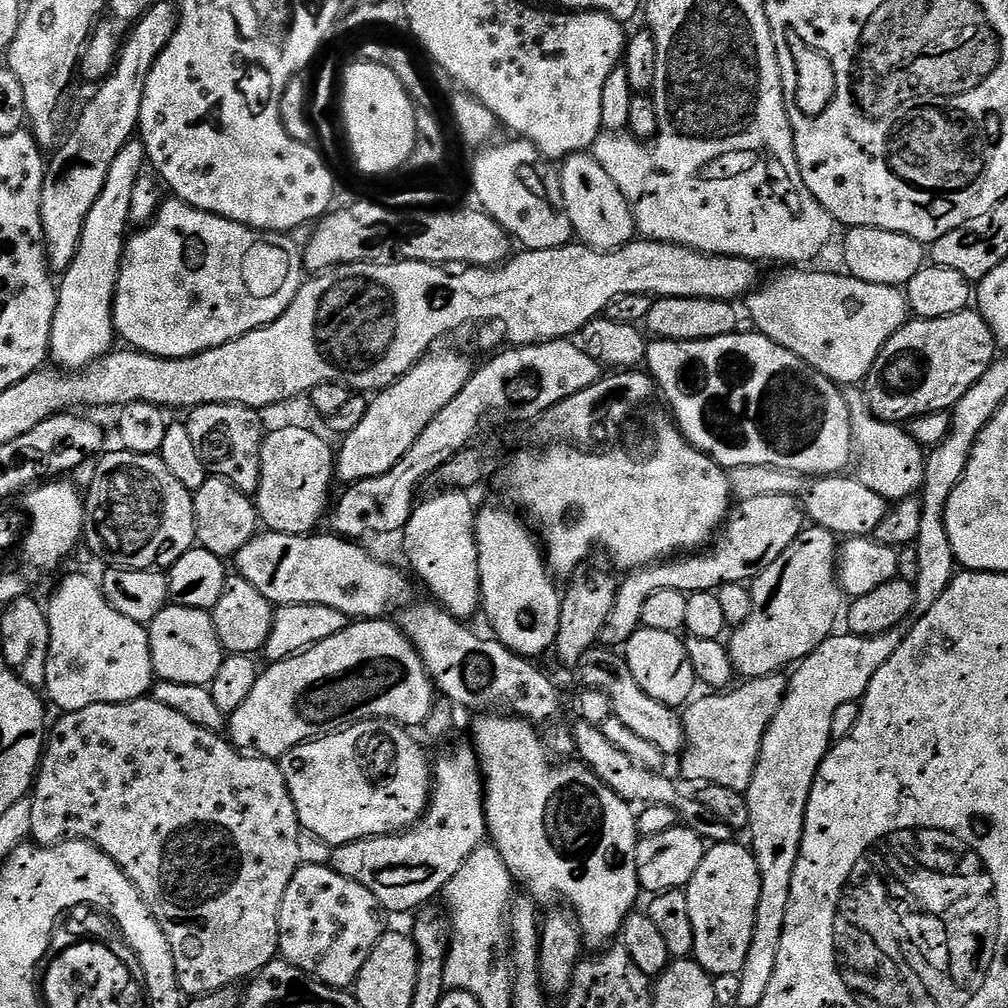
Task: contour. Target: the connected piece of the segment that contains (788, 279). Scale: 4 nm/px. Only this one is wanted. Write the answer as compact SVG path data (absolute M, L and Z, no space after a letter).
M800 266L785 268L788 268L785 272L774 273L772 280L765 279L746 297L748 312L756 323L753 324L755 331L778 342L778 346L790 350L790 354L798 354L802 362L830 378L837 386L856 386L867 381L868 371L874 366L882 346L886 346L893 334L910 319L907 295L900 288L862 282L847 274L803 272L805 269Z

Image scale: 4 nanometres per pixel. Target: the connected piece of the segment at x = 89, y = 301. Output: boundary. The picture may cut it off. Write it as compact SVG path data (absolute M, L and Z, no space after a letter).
M129 142L125 148L118 150L118 158L110 162L110 174L106 174L102 194L98 194L98 202L94 202L90 214L86 214L78 254L74 254L74 262L70 262L62 274L56 293L50 356L53 361L57 360L55 363L61 369L87 368L100 357L108 355L113 347L112 303L116 297L116 275L120 273L120 259L124 256L126 237L130 232L130 198L134 196L134 186L145 168L143 144Z

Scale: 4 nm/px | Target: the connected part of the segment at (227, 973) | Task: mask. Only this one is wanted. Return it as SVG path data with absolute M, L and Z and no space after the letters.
M151 698L131 700L125 704L95 704L86 706L86 710L63 713L59 718L61 720L53 728L51 725L30 793L34 810L31 839L45 846L73 838L88 840L99 846L128 875L160 921L174 954L180 990L185 997L209 996L211 992L231 989L236 986L232 984L255 977L271 960L277 959L280 950L278 914L282 910L282 898L286 898L286 886L290 886L290 878L294 878L300 869L298 838L302 831L279 763L266 756L245 754L221 733L202 730L194 726L190 718L178 714L178 710L170 710L170 706L162 706L162 702Z

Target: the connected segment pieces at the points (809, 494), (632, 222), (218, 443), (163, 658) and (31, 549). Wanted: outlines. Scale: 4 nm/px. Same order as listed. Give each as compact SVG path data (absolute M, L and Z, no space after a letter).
M833 474L813 479L802 496L804 515L817 528L830 530L837 538L854 536L871 537L872 531L888 512L889 501L883 500L874 490L862 486L855 475Z
M576 152L559 165L562 198L569 215L575 239L599 252L613 252L628 244L637 235L636 220L628 199L614 186L614 178L606 174L604 164L596 161L588 152Z
M203 404L187 413L186 423L190 430L190 438L194 442L194 450L198 450L198 458L206 466L209 474L229 480L239 492L255 494L260 485L262 474L262 442L266 435L266 427L260 421L261 413L254 408L241 404Z
M169 603L147 625L147 629L152 671L160 680L211 685L214 674L218 674L218 666L222 666L226 655L218 638L218 630L214 630L211 612L190 610L186 606Z
M56 478L53 484L41 483L33 487L23 497L24 508L32 515L32 525L22 540L24 556L36 568L48 572L56 568L76 548L76 543L81 543L84 531L84 496L72 484L67 484L67 479Z

